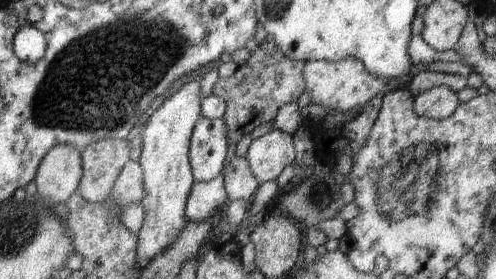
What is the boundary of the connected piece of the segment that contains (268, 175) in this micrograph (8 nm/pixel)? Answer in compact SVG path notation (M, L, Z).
M273 129L252 141L245 159L260 184L278 179L284 167L295 161L293 135Z

